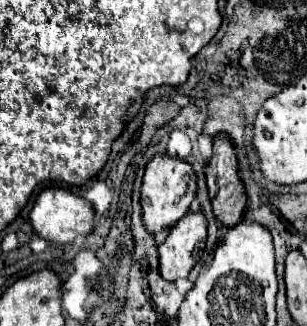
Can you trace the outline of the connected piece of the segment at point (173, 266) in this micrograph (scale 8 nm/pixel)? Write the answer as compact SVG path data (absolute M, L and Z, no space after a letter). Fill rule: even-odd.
M204 211L188 213L180 223L170 227L168 237L158 247L160 273L168 281L188 277L192 267L198 263L208 235L208 219Z

